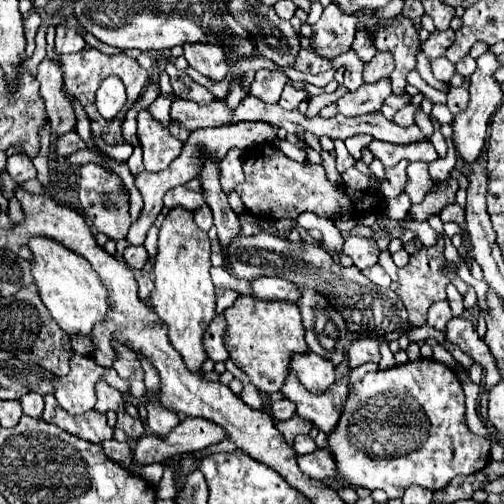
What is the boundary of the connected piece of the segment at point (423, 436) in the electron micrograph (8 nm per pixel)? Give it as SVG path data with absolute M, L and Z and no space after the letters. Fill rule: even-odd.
M415 359L385 371L367 373L349 393L335 431L327 437L343 483L353 487L381 489L389 499L401 499L409 485L441 491L457 475L473 475L489 463L491 441L477 437L465 423L465 395L457 375L435 359Z

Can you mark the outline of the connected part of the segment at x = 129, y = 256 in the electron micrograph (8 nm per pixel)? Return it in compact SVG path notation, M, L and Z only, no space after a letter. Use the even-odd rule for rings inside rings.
M129 245L123 253L123 259L131 269L143 269L145 263L149 261L149 253L145 245Z

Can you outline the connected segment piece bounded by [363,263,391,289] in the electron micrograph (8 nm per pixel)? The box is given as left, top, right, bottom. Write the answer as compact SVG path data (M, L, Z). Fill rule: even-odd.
M379 263L373 265L373 267L367 267L367 269L363 271L363 275L365 275L369 281L373 281L377 287L381 287L381 289L387 289L387 287L391 285L389 275L385 273L385 269L383 269Z

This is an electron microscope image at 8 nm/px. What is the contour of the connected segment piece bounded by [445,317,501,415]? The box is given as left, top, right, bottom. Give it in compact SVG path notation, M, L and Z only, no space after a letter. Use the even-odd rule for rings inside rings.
M455 317L449 321L447 329L445 329L445 337L455 343L461 351L465 351L475 363L479 363L485 369L485 391L481 395L481 413L485 415L485 407L487 407L487 389L491 385L495 385L497 381L501 381L501 371L497 369L495 357L493 353L489 353L489 347L485 345L485 341L477 335L473 323L465 317Z

